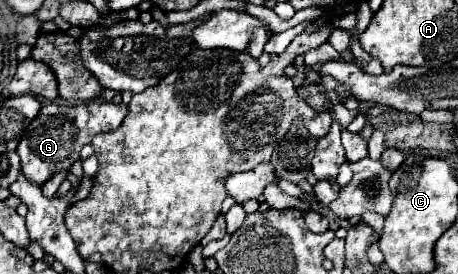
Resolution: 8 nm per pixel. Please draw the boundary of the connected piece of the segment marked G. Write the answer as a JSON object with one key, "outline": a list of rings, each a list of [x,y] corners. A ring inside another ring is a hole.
{"outline":[[[44,101],[38,117],[28,125],[26,135],[20,139],[16,153],[20,155],[22,173],[32,181],[42,185],[56,171],[70,167],[80,159],[80,149],[94,139],[94,135],[104,131],[114,131],[126,117],[128,109],[124,103],[104,103],[104,101],[88,101],[78,105]]]}

